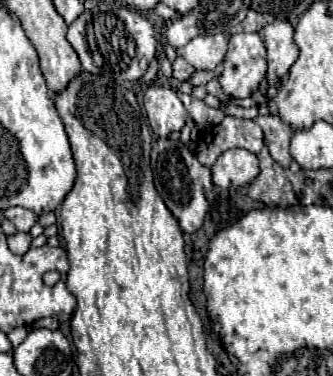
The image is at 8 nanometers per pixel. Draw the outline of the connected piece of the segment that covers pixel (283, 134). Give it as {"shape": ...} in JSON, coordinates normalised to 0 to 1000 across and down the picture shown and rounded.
{"shape":[[[772,309],[766,324],[784,335],[784,346],[796,356],[796,383],[808,394],[820,426],[850,447],[868,447],[880,431],[880,420],[868,410],[880,346],[856,324],[844,324],[838,309]]]}

